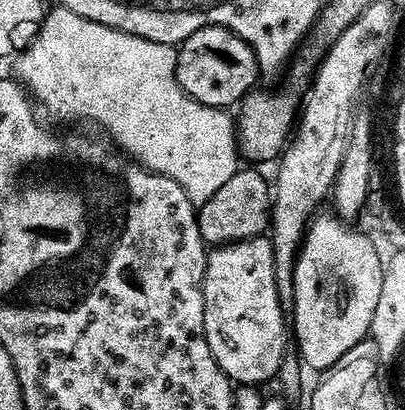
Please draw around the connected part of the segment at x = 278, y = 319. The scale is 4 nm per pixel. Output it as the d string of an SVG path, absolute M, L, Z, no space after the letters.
M257 237L254 239L243 239L237 243L226 243L216 245L207 252L204 261L204 332L206 341L210 345L210 353L214 361L223 369L229 380L236 385L264 385L267 379L277 378L280 362L286 354L284 348L284 323L286 327L286 311L280 302L280 294L276 288L276 278L274 277L274 259L272 257L272 240L268 237Z

